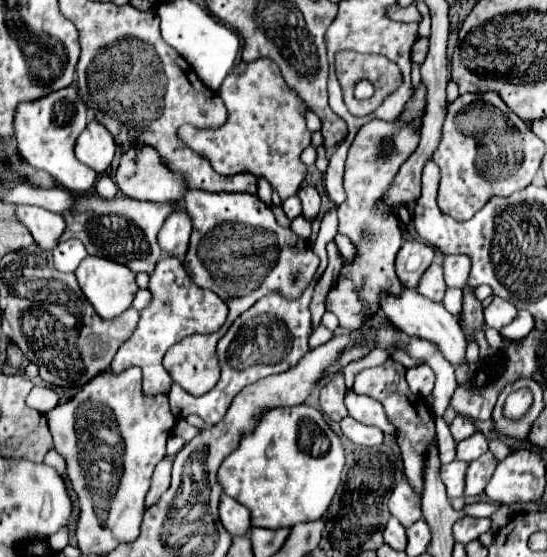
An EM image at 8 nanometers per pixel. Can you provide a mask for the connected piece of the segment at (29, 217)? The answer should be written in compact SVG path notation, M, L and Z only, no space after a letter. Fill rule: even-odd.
M18 206L16 214L18 214L18 220L30 230L36 244L42 250L50 252L58 246L60 236L66 228L62 214L54 214L38 206Z

